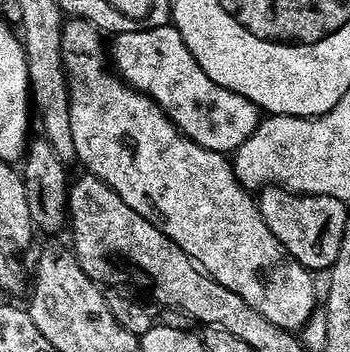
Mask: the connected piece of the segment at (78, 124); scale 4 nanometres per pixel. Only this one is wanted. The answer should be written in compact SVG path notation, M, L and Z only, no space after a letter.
M69 17L64 23L62 60L70 92L70 132L74 136L79 165L84 165L87 173L100 178L118 192L118 196L138 212L138 216L155 222L158 229L174 240L174 244L178 244L178 248L182 248L182 252L186 252L203 273L230 288L230 292L238 292L238 296L242 296L250 308L262 312L270 324L278 324L278 328L293 332L307 326L318 306L313 271L303 266L280 243L278 236L266 228L257 199L236 181L231 161L225 155L202 148L202 144L184 137L153 98L110 69L110 58L103 40L96 26L85 19Z

